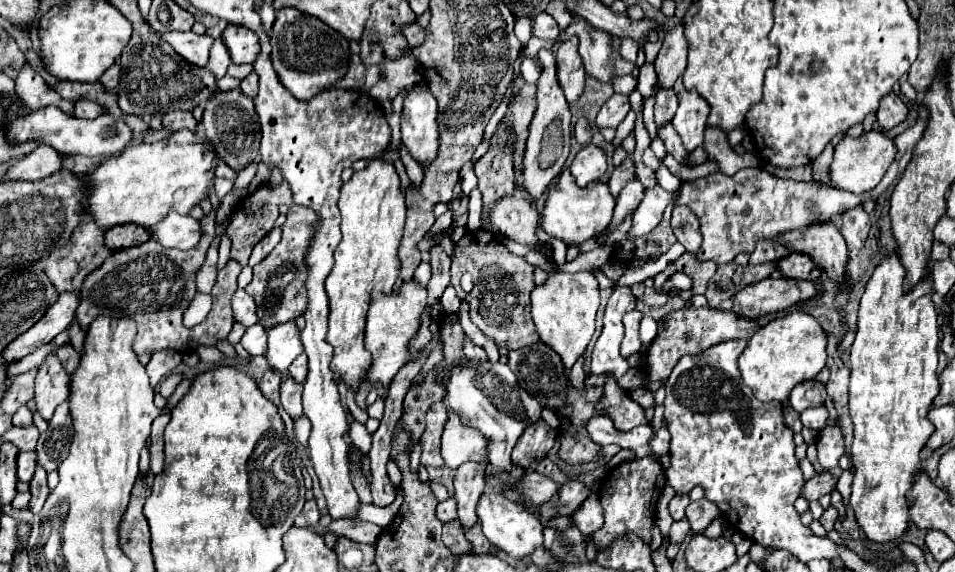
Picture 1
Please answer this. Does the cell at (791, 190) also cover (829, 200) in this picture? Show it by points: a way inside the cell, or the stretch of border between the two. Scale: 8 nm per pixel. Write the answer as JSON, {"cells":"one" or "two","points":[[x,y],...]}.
{"cells":"one","points":[[809,193]]}

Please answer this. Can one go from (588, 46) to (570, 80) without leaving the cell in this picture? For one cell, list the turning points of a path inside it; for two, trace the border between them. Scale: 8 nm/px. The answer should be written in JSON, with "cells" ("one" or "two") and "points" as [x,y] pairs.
{"cells":"two","points":[[556,54],[558,48],[569,37],[578,35],[580,39],[578,50],[587,75]]}

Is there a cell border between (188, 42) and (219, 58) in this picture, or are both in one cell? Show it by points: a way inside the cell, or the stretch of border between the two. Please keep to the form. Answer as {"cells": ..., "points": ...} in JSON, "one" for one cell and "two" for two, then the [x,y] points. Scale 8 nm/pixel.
{"cells":"two","points":[[206,68],[207,63],[209,62],[210,50],[212,49],[214,40]]}

